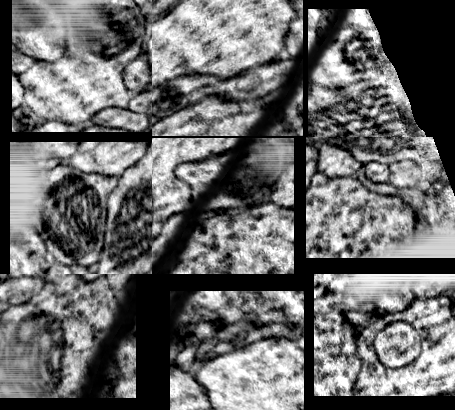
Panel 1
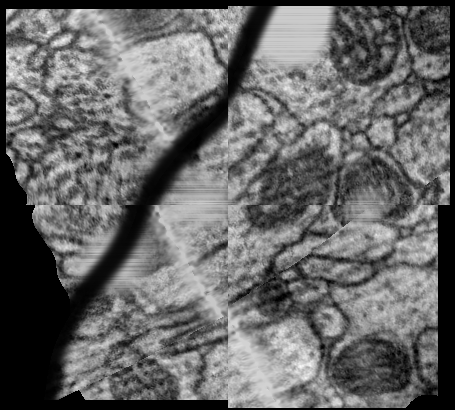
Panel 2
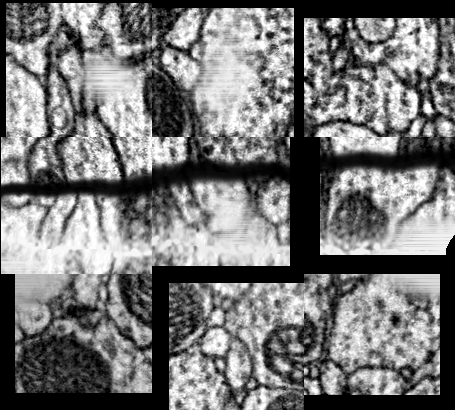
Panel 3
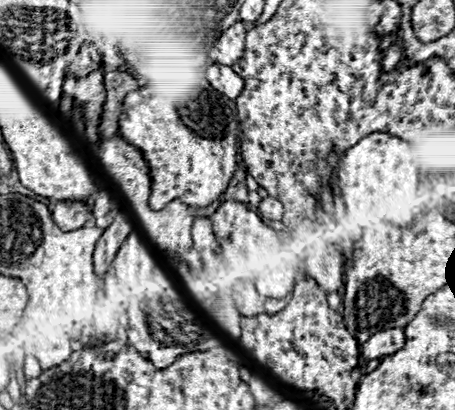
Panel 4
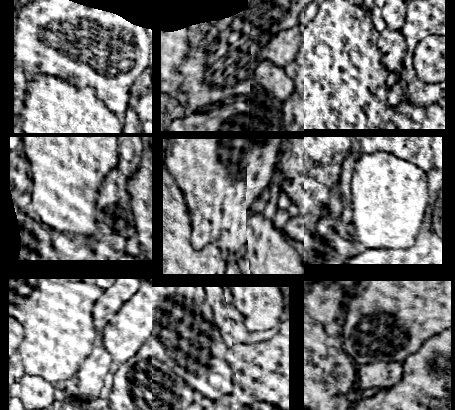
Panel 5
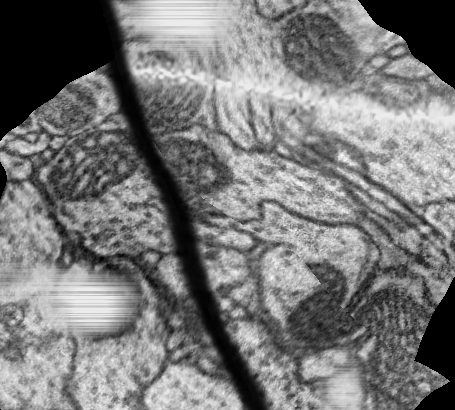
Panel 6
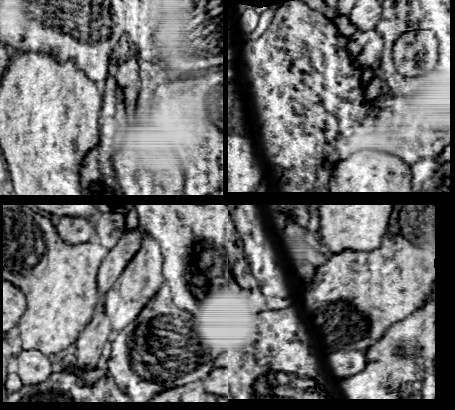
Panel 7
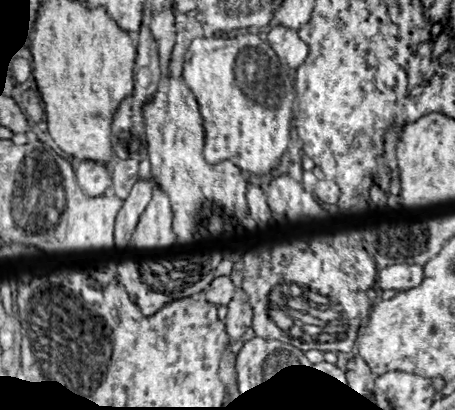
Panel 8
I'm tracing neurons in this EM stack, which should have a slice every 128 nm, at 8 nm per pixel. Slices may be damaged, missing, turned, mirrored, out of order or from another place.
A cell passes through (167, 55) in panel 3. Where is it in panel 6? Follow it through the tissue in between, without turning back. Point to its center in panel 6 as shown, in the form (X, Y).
(326, 363)

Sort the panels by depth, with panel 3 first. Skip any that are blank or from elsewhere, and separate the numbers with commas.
3, 5, 1, 8, 7, 2, 4, 6

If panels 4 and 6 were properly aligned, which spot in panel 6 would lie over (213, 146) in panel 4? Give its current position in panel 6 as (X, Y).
(302, 297)

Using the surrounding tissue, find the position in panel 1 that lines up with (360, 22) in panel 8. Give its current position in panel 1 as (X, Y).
(346, 229)

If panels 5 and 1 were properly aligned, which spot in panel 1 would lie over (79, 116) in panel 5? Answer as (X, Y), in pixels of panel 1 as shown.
(260, 10)

